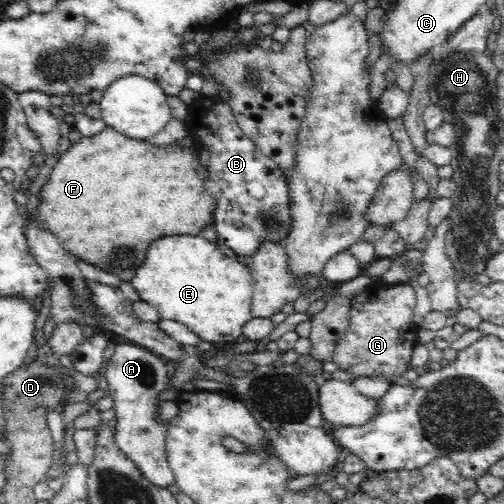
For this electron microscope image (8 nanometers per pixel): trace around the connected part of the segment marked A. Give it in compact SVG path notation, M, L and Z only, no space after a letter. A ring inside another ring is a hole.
M116 343L114 353L105 368L105 377L108 381L110 396L114 401L116 420L118 420L114 438L119 448L133 460L134 464L137 464L142 474L152 484L160 488L174 484L174 473L166 463L164 432L166 432L167 423L158 423L154 415L160 404L157 400L158 394L167 390L169 382L165 360L138 344Z

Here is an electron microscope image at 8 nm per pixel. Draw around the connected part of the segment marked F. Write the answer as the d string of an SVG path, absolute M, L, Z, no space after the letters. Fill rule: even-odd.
M106 125L100 133L94 137L82 136L71 147L62 153L52 164L53 172L50 174L48 181L44 184L40 192L40 202L36 211L37 217L43 220L45 227L58 237L60 245L69 253L73 259L82 259L106 273L118 276L121 280L132 281L136 270L142 266L142 260L146 256L148 246L164 236L174 236L178 234L190 233L194 236L200 235L202 230L209 224L212 224L214 211L216 210L217 200L206 189L205 182L209 179L208 165L204 166L199 161L199 147L181 145L178 141L172 144L152 144L149 140L136 140L124 136L121 132L114 130L111 126Z

